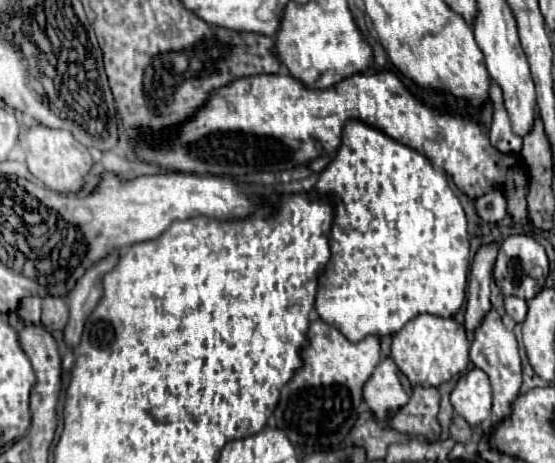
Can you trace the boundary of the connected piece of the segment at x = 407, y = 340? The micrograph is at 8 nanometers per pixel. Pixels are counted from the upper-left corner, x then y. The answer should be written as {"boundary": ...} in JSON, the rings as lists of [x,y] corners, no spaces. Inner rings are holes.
{"boundary":[[[420,315],[394,335],[390,357],[394,359],[396,367],[408,377],[412,387],[438,387],[468,369],[468,349],[470,343],[466,339],[466,331],[454,319]]]}

